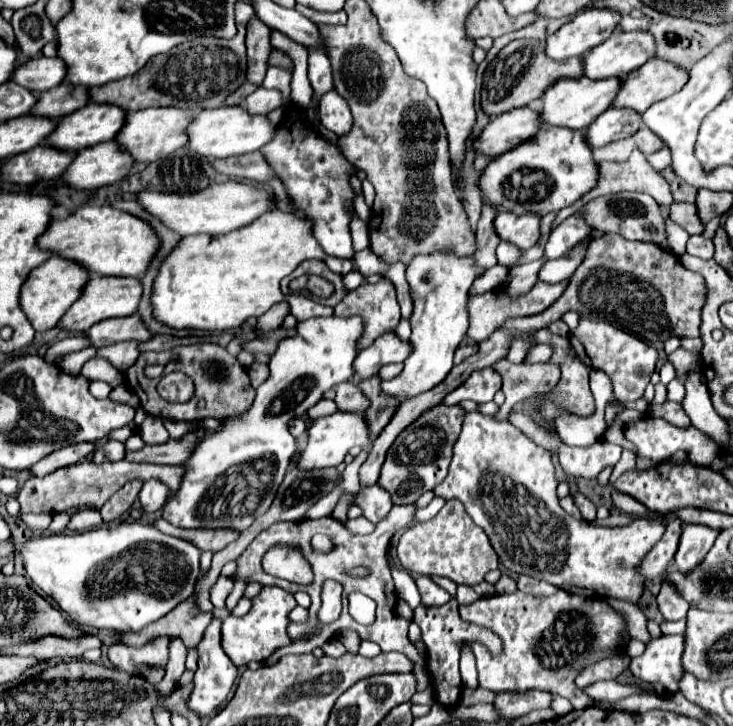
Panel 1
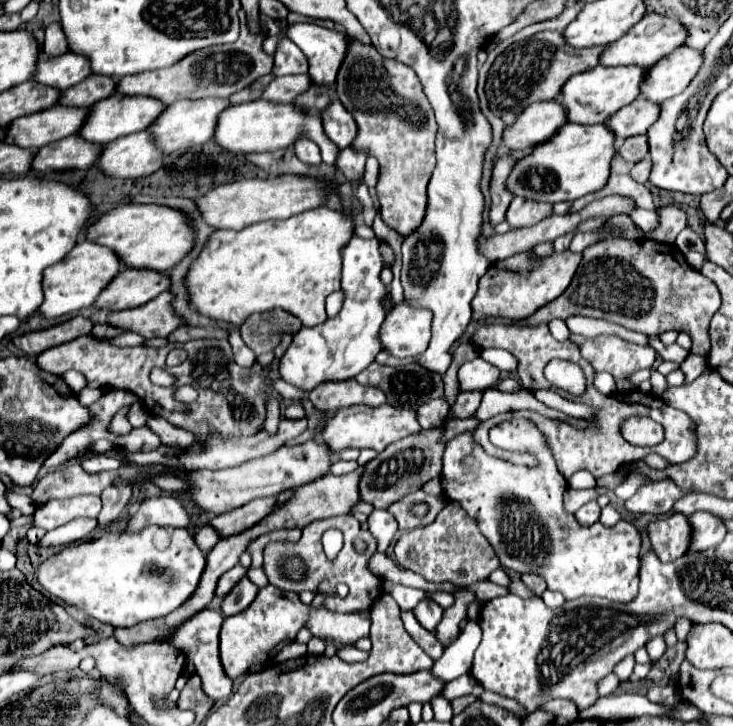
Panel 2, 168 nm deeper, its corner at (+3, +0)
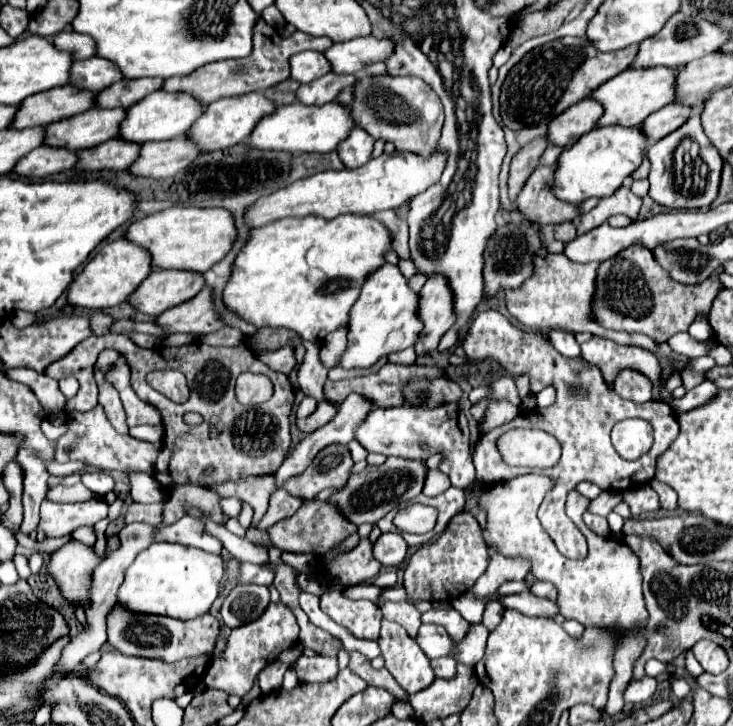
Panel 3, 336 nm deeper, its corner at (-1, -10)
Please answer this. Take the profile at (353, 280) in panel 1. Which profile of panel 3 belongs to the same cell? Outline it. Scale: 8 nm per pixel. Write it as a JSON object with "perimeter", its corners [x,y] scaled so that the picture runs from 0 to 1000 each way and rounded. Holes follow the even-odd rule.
{"perimeter":[[[461,449],[456,457],[447,460],[447,466],[442,466],[439,479],[437,479],[437,496],[445,507],[458,504],[458,493],[464,493],[464,488],[469,485],[472,477],[472,449]]]}

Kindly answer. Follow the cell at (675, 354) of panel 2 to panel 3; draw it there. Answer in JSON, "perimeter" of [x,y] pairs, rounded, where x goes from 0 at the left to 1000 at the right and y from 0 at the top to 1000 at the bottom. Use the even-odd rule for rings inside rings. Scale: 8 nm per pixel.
{"perimeter":[[[745,350],[745,353],[726,353],[729,375],[723,383],[715,386],[709,397],[688,399],[688,419],[693,430],[720,455],[775,455],[775,457],[808,457],[821,466],[832,466],[843,474],[854,477],[873,477],[887,485],[898,485],[898,474],[884,466],[881,460],[857,460],[857,457],[838,457],[824,455],[821,449],[813,449],[802,438],[802,421],[808,416],[808,388],[813,383],[816,364],[786,364],[769,350]]]}

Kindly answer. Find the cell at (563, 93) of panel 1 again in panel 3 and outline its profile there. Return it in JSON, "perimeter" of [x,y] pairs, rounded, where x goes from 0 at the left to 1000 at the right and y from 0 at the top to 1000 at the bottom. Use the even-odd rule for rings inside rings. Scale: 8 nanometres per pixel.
{"perimeter":[[[873,94],[873,96],[851,96],[805,127],[802,135],[810,135],[824,146],[824,157],[816,163],[816,174],[870,174],[879,163],[903,146],[920,138],[920,94]]]}

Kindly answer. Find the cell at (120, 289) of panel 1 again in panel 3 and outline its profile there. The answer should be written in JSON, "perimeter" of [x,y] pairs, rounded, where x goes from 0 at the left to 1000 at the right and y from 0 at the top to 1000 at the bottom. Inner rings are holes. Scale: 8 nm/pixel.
{"perimeter":[[[207,372],[202,383],[175,408],[175,419],[194,433],[216,435],[229,427],[232,419],[240,421],[265,410],[276,397],[276,377],[251,372]]]}

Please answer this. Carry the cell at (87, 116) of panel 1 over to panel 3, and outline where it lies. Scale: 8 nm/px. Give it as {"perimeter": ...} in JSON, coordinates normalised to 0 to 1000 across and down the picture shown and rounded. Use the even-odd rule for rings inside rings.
{"perimeter":[[[221,124],[207,127],[202,129],[202,135],[172,152],[172,163],[164,171],[161,190],[196,198],[205,193],[235,193],[240,187],[251,187],[251,182],[256,182],[262,168],[273,160],[273,152],[278,152],[278,146],[273,146],[273,140],[267,140],[256,129],[224,129]]]}

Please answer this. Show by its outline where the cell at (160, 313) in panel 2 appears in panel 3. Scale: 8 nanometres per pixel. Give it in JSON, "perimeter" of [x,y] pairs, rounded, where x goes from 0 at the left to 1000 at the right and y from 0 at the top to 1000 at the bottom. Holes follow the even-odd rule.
{"perimeter":[[[276,397],[262,413],[248,416],[237,424],[229,424],[213,438],[213,446],[226,457],[254,457],[254,460],[286,460],[300,455],[306,446],[297,441],[289,427],[289,402],[286,397]]]}

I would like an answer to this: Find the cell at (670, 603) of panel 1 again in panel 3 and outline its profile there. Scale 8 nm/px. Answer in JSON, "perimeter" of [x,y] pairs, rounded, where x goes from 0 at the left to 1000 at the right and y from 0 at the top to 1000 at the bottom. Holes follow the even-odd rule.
{"perimeter":[[[940,894],[939,898],[935,899],[935,920],[939,927],[947,933],[952,933],[960,926],[959,920],[955,917],[954,912],[945,902],[943,894]]]}

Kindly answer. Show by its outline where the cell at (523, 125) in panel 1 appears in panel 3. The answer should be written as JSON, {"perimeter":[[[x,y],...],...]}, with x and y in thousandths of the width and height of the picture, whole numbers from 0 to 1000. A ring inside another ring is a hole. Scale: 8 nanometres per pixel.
{"perimeter":[[[797,135],[794,140],[778,146],[775,152],[769,152],[769,157],[759,160],[748,171],[748,182],[745,182],[748,196],[767,204],[778,201],[780,196],[786,196],[786,190],[791,190],[791,185],[799,185],[802,179],[813,176],[813,163],[821,154],[824,152],[816,140]]]}

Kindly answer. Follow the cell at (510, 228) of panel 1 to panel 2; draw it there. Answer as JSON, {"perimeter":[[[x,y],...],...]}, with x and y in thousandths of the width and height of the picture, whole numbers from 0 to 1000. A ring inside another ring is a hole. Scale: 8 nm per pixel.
{"perimeter":[[[704,270],[690,292],[690,303],[698,314],[729,311],[737,303],[753,298],[753,287],[753,281],[742,281],[734,275],[709,275],[709,270]]]}

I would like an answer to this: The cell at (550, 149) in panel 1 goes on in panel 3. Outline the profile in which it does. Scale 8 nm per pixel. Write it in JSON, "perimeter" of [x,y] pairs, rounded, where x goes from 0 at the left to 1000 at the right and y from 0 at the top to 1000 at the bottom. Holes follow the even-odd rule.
{"perimeter":[[[827,174],[810,176],[794,185],[780,201],[769,204],[761,218],[761,229],[756,234],[753,264],[761,275],[775,281],[794,281],[802,273],[824,273],[835,270],[849,248],[859,242],[876,223],[881,193],[873,176],[851,176],[851,174]]]}

